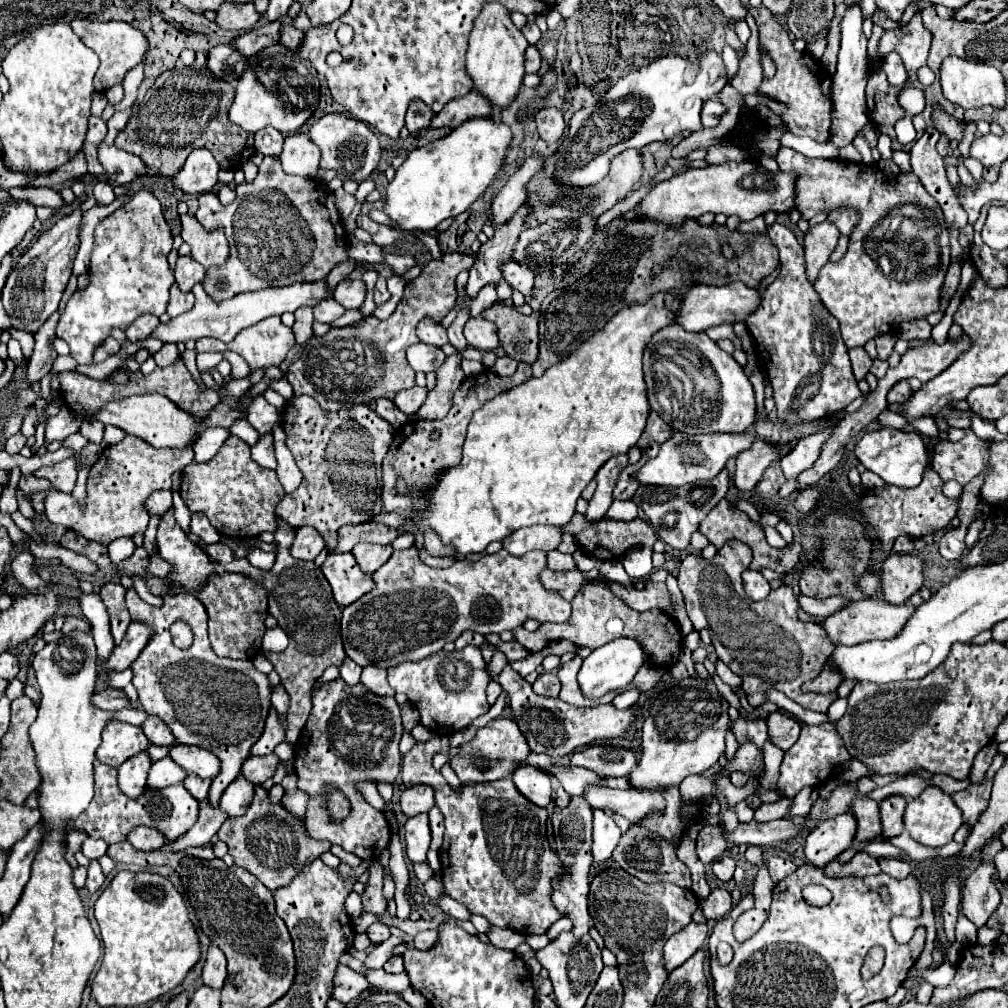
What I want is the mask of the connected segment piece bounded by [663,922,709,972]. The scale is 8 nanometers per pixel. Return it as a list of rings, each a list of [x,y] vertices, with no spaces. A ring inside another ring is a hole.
[[[689,922],[685,928],[675,932],[663,948],[665,968],[667,972],[681,966],[685,960],[689,960],[707,940],[707,924],[705,922]]]

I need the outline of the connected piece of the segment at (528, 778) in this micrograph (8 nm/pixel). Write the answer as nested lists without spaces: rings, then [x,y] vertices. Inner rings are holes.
[[[517,768],[513,772],[515,788],[533,804],[547,808],[551,804],[551,780],[537,768]]]

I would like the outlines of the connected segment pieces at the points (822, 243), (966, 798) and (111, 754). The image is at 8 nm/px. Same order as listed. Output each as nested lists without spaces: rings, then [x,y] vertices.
[[[831,220],[815,224],[805,234],[805,260],[807,260],[807,278],[815,282],[817,272],[829,260],[839,240],[839,230]]]
[[[997,754],[997,756],[993,758],[993,764],[989,766],[985,778],[983,778],[979,784],[971,784],[967,790],[955,792],[955,794],[951,796],[951,800],[953,800],[953,802],[957,804],[957,808],[961,810],[963,820],[965,820],[965,824],[969,826],[969,832],[971,832],[973,824],[979,820],[979,816],[985,812],[985,808],[989,806],[993,776],[995,776],[995,772],[1003,766],[1003,760],[1005,760],[1005,756],[1003,756],[1003,754]]]
[[[111,720],[111,724],[107,724],[107,728],[103,730],[103,742],[97,748],[95,756],[99,762],[117,768],[127,758],[147,748],[149,748],[149,740],[139,726]]]

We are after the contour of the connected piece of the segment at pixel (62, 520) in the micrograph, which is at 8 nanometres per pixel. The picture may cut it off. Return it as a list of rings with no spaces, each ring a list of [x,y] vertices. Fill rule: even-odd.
[[[125,436],[119,444],[113,444],[109,448],[105,448],[99,456],[99,460],[93,464],[93,468],[89,470],[89,478],[87,478],[87,506],[85,510],[73,500],[71,494],[61,494],[51,490],[51,484],[47,484],[47,480],[39,480],[35,476],[23,476],[19,480],[19,488],[29,494],[29,492],[39,492],[43,490],[47,494],[45,498],[45,516],[49,522],[53,524],[61,524],[65,528],[75,530],[77,534],[81,534],[87,540],[99,542],[103,546],[109,546],[113,540],[129,536],[133,538],[135,534],[143,534],[147,530],[147,522],[149,522],[149,514],[143,506],[145,498],[155,492],[157,488],[171,488],[171,474],[175,470],[183,470],[189,462],[193,462],[193,448],[185,446],[185,448],[155,448],[151,444],[147,444],[145,440],[137,438],[137,436]]]

